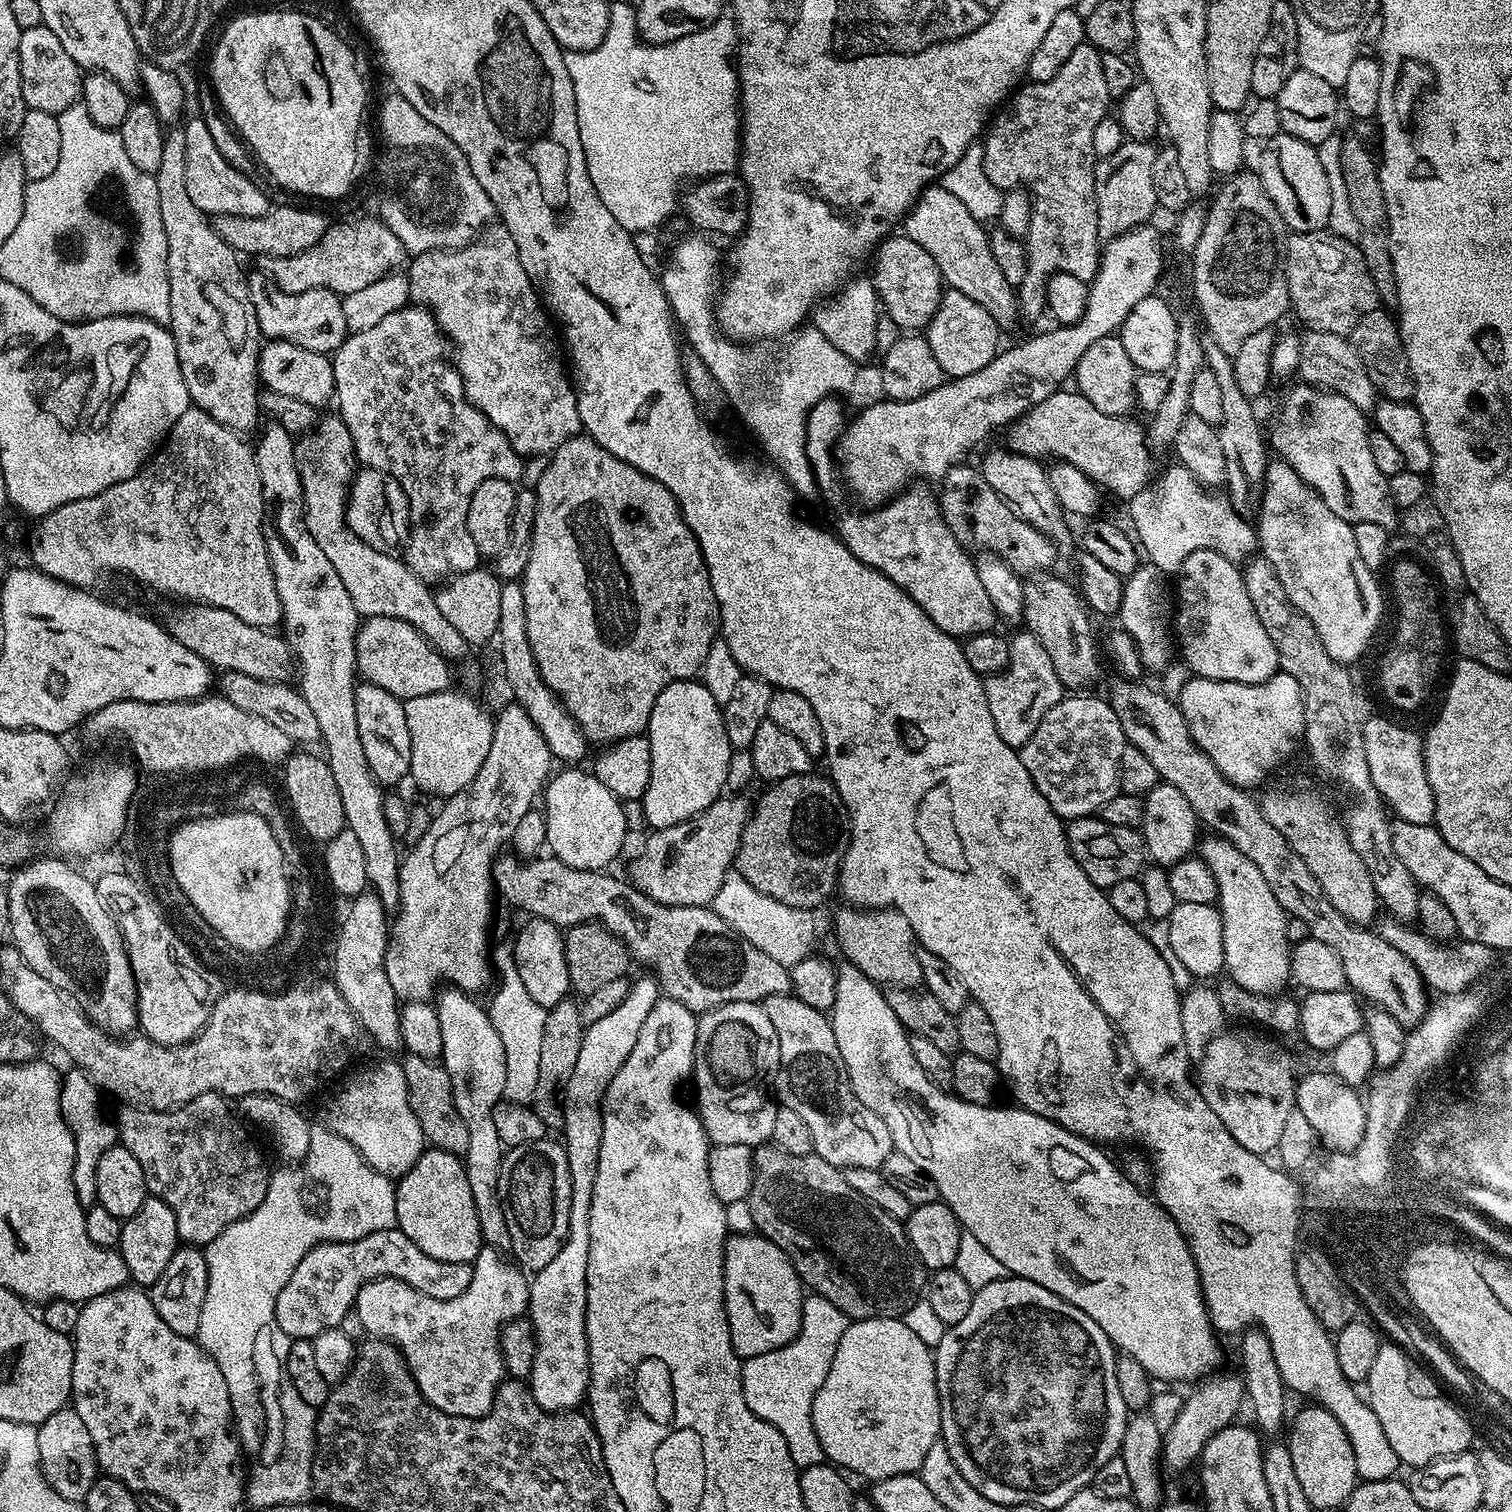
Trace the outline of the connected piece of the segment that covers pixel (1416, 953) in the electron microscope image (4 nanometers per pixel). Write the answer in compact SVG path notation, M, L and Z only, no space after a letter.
M1391 918L1382 920L1379 921L1381 924L1378 924L1380 936L1386 942L1390 942L1394 950L1406 954L1406 958L1414 962L1420 977L1433 993L1436 991L1436 994L1457 995L1469 991L1475 982L1477 972L1488 965L1490 946L1482 946L1482 942L1466 939L1461 939L1459 942L1441 942L1432 940L1426 933L1421 932L1419 927L1412 924L1402 924Z

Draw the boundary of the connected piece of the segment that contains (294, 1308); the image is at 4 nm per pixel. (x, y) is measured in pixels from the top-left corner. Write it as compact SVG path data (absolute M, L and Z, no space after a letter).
M397 1227L378 1230L350 1242L319 1244L298 1262L294 1274L290 1274L290 1282L282 1286L282 1294L276 1299L278 1326L285 1337L292 1340L311 1340L322 1334L322 1330L339 1328L355 1309L360 1287L382 1278L398 1278L406 1282L406 1286L414 1286L414 1290L435 1300L458 1298L458 1294L466 1294L472 1270L472 1264L438 1262L438 1258L422 1254Z

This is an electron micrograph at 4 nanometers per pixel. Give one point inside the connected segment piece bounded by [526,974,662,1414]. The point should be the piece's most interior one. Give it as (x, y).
(557, 1299)

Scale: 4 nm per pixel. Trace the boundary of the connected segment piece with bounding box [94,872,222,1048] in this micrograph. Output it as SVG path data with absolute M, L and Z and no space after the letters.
M103 872L95 877L98 898L108 908L124 939L126 954L136 983L136 1019L138 1028L149 1040L167 1048L177 1048L190 1042L208 1024L210 1014L222 995L221 977L198 962L193 945L180 937L163 908L154 899L153 893L136 881L135 875Z

